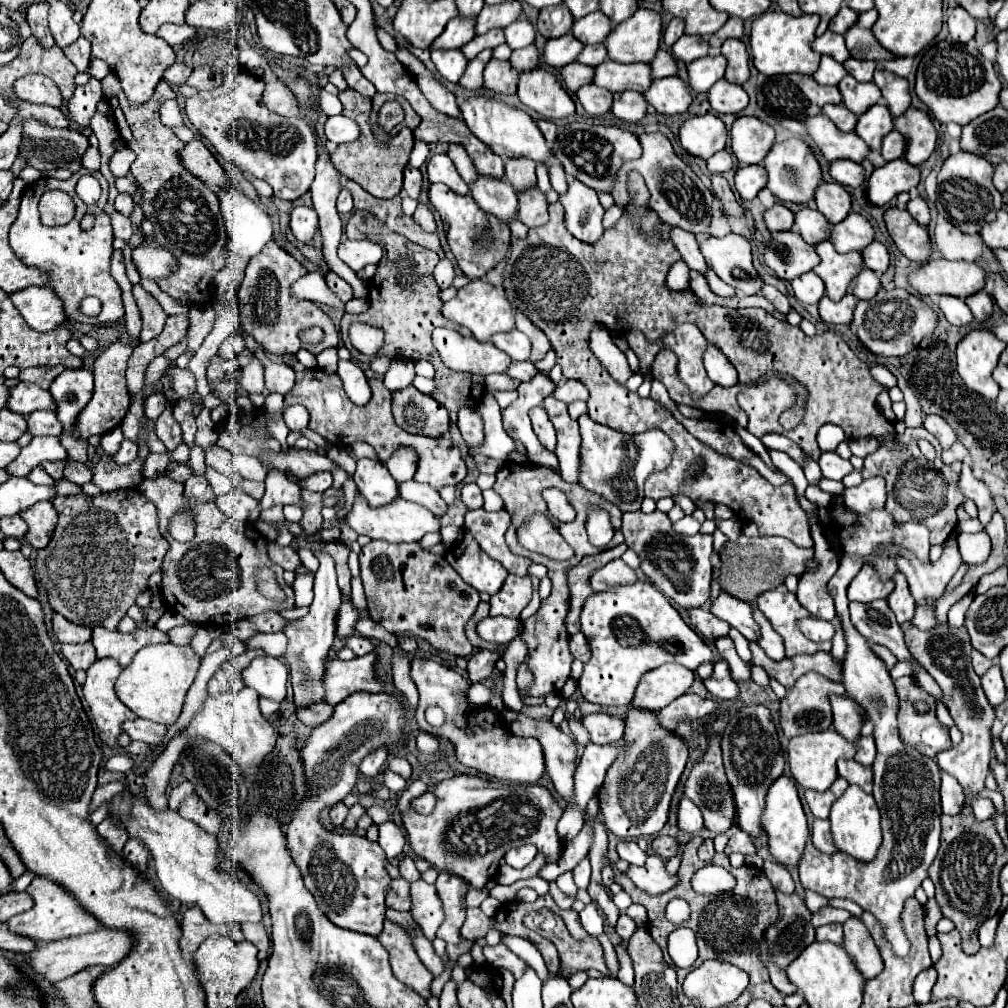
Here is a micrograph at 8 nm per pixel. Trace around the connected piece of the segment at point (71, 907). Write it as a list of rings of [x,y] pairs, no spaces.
[[[33,878],[33,882],[27,886],[27,894],[33,898],[33,908],[13,916],[7,926],[13,934],[19,934],[23,938],[29,938],[37,944],[41,942],[53,942],[53,940],[63,940],[63,938],[73,938],[73,936],[81,936],[81,934],[89,934],[95,932],[99,928],[97,920],[87,914],[79,902],[73,902],[73,896],[67,894],[61,886],[57,886],[55,882],[49,882],[45,878]]]

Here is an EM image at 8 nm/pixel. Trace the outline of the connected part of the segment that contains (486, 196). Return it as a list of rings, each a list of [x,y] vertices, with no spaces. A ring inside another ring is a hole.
[[[479,176],[471,186],[471,196],[481,210],[497,216],[503,224],[509,224],[517,218],[517,192],[505,180]]]

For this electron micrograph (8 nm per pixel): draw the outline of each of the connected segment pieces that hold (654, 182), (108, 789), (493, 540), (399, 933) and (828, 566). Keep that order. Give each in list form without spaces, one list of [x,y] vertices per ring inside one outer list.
[[[641,134],[639,142],[643,146],[643,156],[633,162],[625,162],[619,170],[619,180],[613,188],[615,204],[625,208],[629,206],[629,190],[627,190],[627,178],[631,172],[639,172],[645,178],[645,184],[651,192],[649,208],[659,214],[659,218],[669,226],[679,226],[687,232],[707,232],[715,208],[715,196],[703,186],[703,182],[697,178],[697,174],[673,152],[671,142],[663,134]]]
[[[109,782],[105,786],[99,786],[93,794],[93,800],[91,800],[91,810],[97,810],[103,802],[109,802],[117,792],[123,790],[123,784],[121,782]]]
[[[481,508],[481,510],[469,510],[465,514],[465,526],[473,526],[473,532],[477,534],[479,546],[491,558],[505,564],[505,568],[511,574],[525,576],[533,562],[529,558],[517,556],[509,550],[509,546],[505,542],[505,533],[509,524],[511,524],[511,516],[505,510],[487,512]]]
[[[385,920],[383,932],[377,938],[389,950],[389,962],[391,962],[393,976],[399,982],[407,984],[409,988],[413,988],[425,1000],[431,998],[433,974],[419,960],[413,948],[413,940],[409,938],[409,930],[405,930],[403,926],[395,922]]]
[[[825,540],[815,542],[815,558],[819,560],[819,570],[807,572],[799,578],[797,600],[803,608],[809,610],[809,614],[813,618],[833,620],[835,604],[827,592],[827,582],[835,574],[839,560],[835,556],[825,556]]]

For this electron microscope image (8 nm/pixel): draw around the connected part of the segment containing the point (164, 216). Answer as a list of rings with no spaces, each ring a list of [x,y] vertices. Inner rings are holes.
[[[111,72],[103,78],[103,94],[113,110],[121,140],[137,154],[131,164],[131,174],[141,190],[141,210],[155,226],[157,242],[169,248],[181,264],[169,278],[159,282],[159,286],[175,300],[197,302],[193,306],[209,306],[213,298],[213,274],[225,266],[223,252],[229,236],[225,230],[225,220],[221,218],[217,194],[213,194],[203,182],[181,166],[177,150],[183,142],[171,128],[161,124],[159,106],[163,100],[175,98],[175,92],[165,80],[161,80],[153,92],[153,98],[145,102],[145,106],[129,106],[117,76]]]

